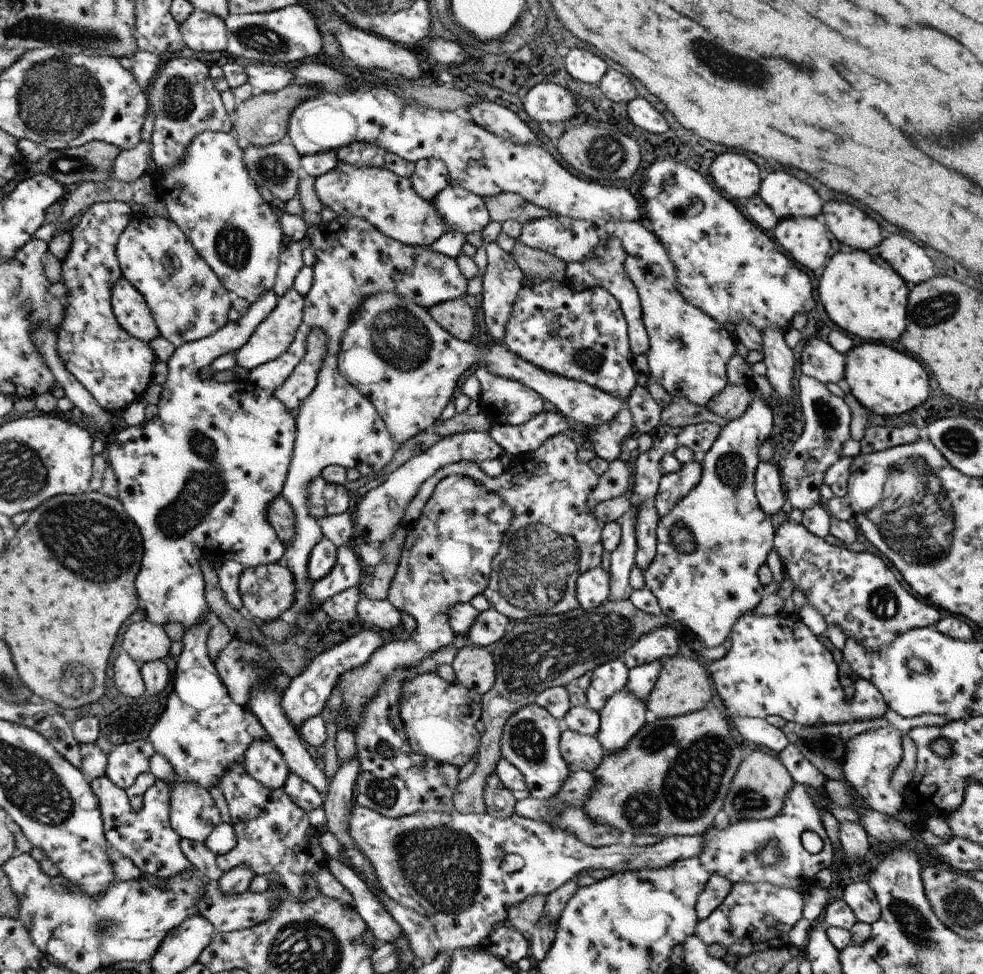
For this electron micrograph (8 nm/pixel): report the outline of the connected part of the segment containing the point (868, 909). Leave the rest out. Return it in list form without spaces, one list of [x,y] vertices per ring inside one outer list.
[[[854,882],[844,887],[843,901],[858,921],[872,925],[881,916],[881,907],[869,882]]]

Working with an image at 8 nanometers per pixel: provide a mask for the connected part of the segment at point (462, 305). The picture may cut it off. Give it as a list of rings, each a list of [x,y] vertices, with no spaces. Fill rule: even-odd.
[[[453,299],[432,306],[432,319],[451,336],[462,341],[470,341],[475,331],[474,312],[466,301]]]

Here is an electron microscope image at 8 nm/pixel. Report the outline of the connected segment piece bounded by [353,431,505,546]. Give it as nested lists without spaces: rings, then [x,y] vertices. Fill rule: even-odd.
[[[467,431],[442,437],[421,454],[410,458],[403,466],[388,473],[380,486],[372,488],[363,496],[362,502],[355,509],[353,540],[361,540],[374,546],[384,545],[395,536],[396,530],[402,526],[401,522],[406,508],[412,500],[415,500],[422,484],[440,468],[463,461],[480,464],[483,461],[500,458],[504,453],[505,451],[497,445],[488,432]]]

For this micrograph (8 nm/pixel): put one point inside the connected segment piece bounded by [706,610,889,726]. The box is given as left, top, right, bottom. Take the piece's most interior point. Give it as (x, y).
(777, 665)

